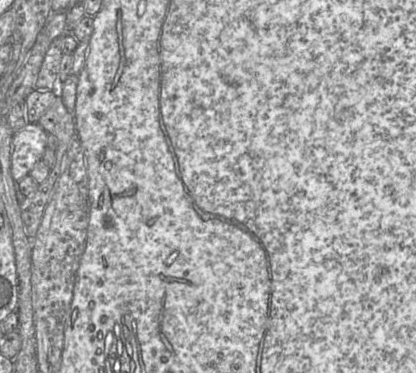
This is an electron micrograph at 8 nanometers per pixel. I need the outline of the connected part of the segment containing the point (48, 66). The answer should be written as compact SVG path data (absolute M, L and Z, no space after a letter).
M60 36L52 40L35 83L35 89L39 91L53 91L56 96L60 97L62 82L58 74L63 56L63 51L61 49L62 38L63 37Z

